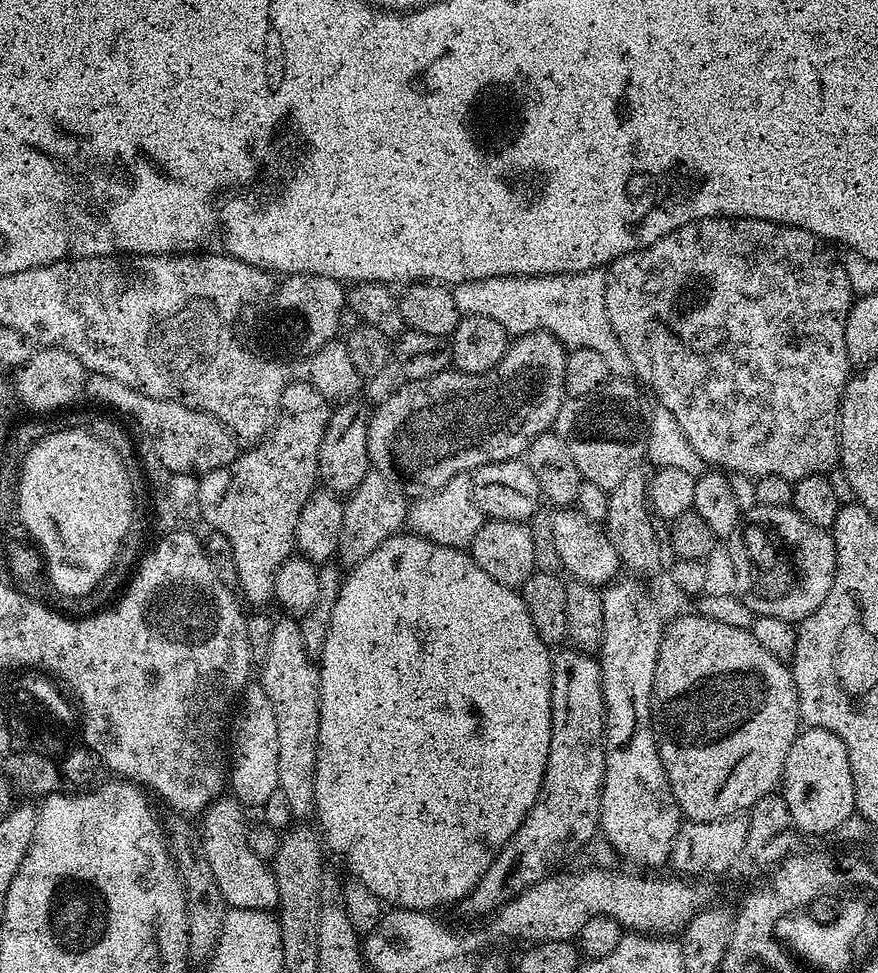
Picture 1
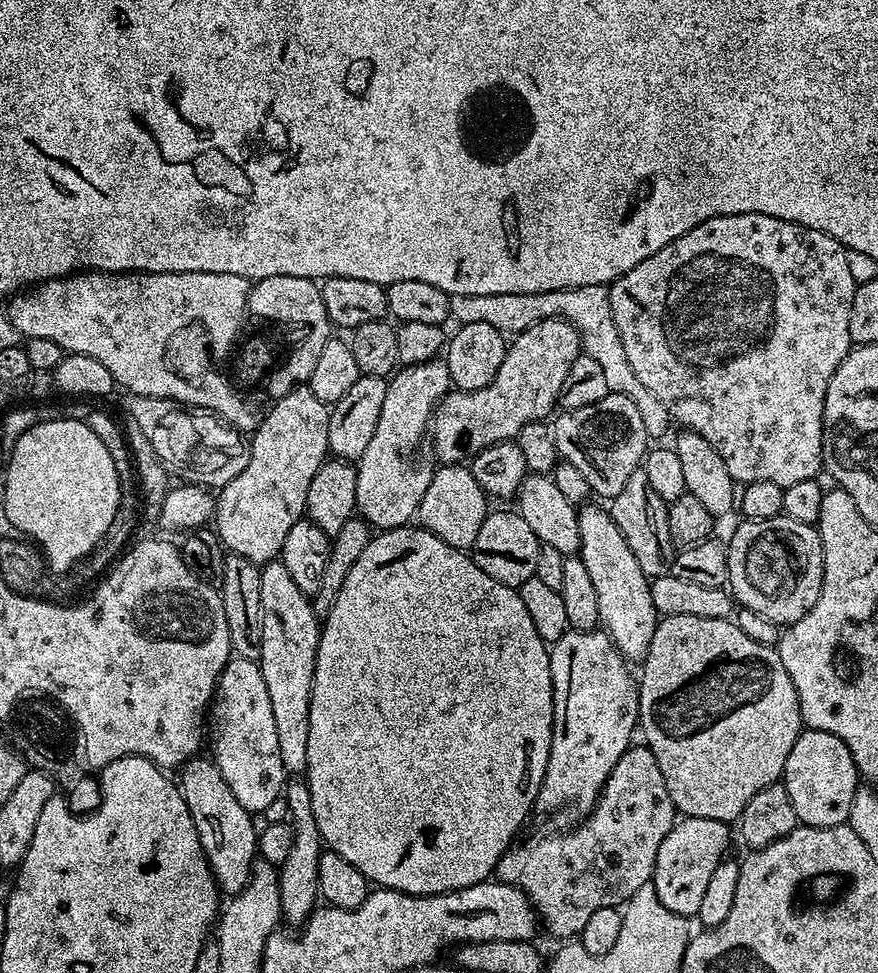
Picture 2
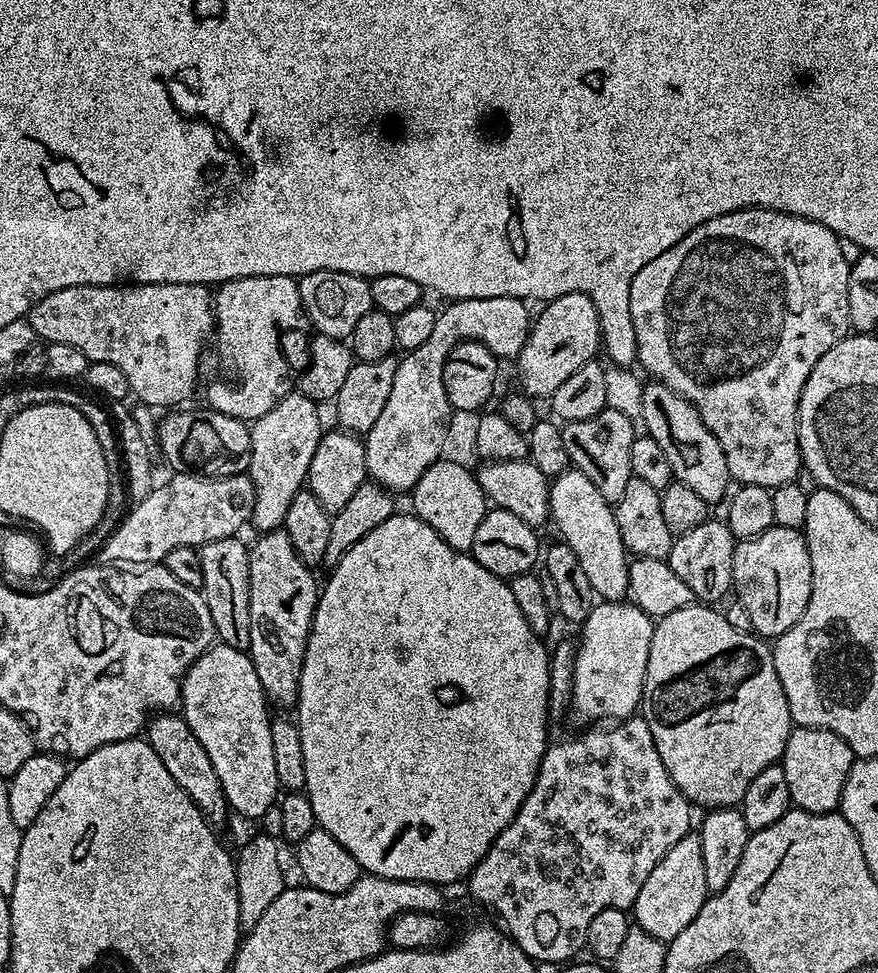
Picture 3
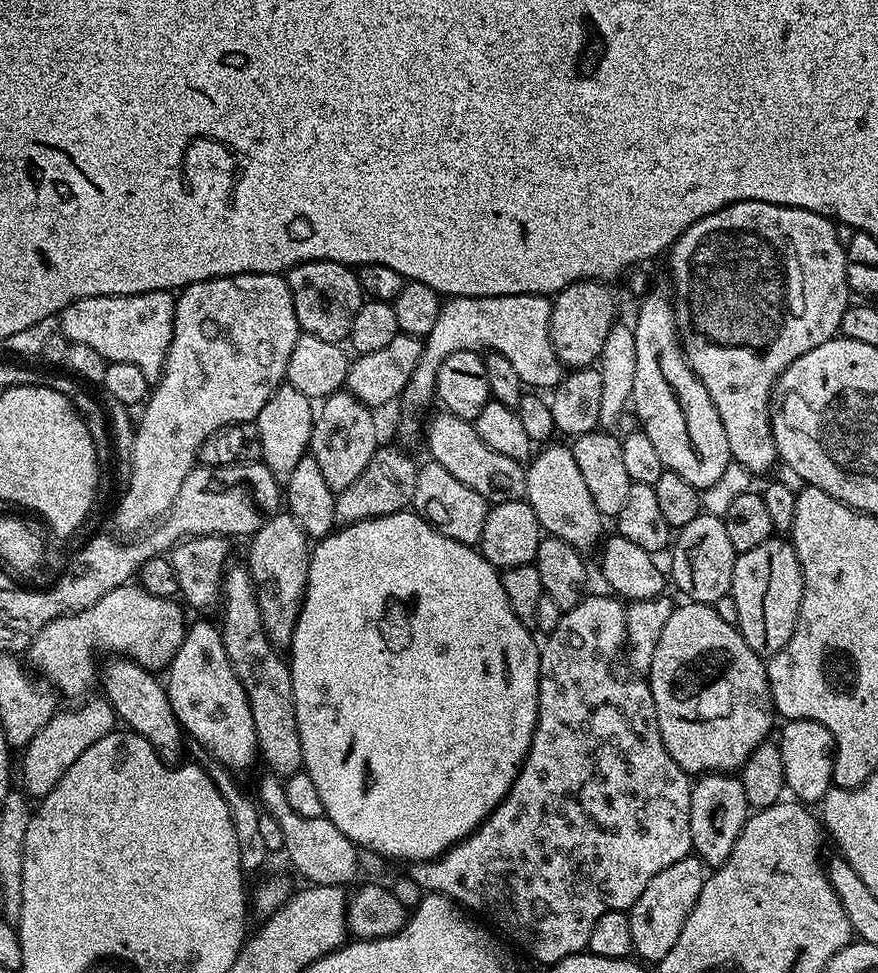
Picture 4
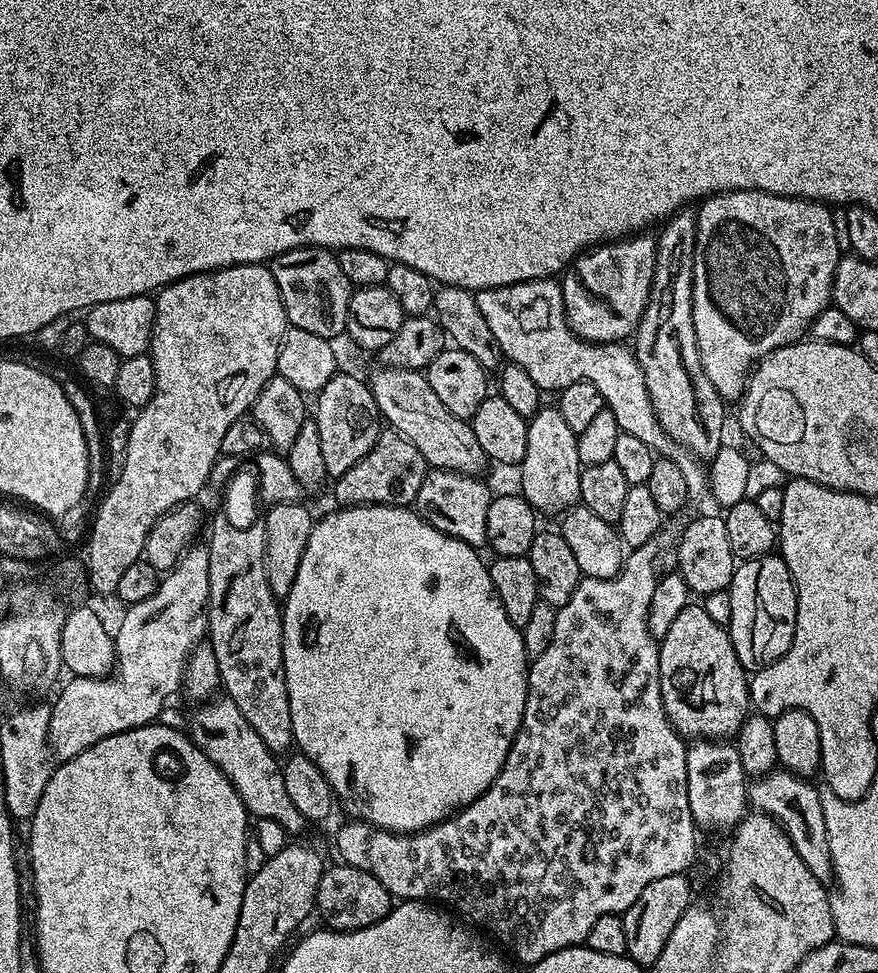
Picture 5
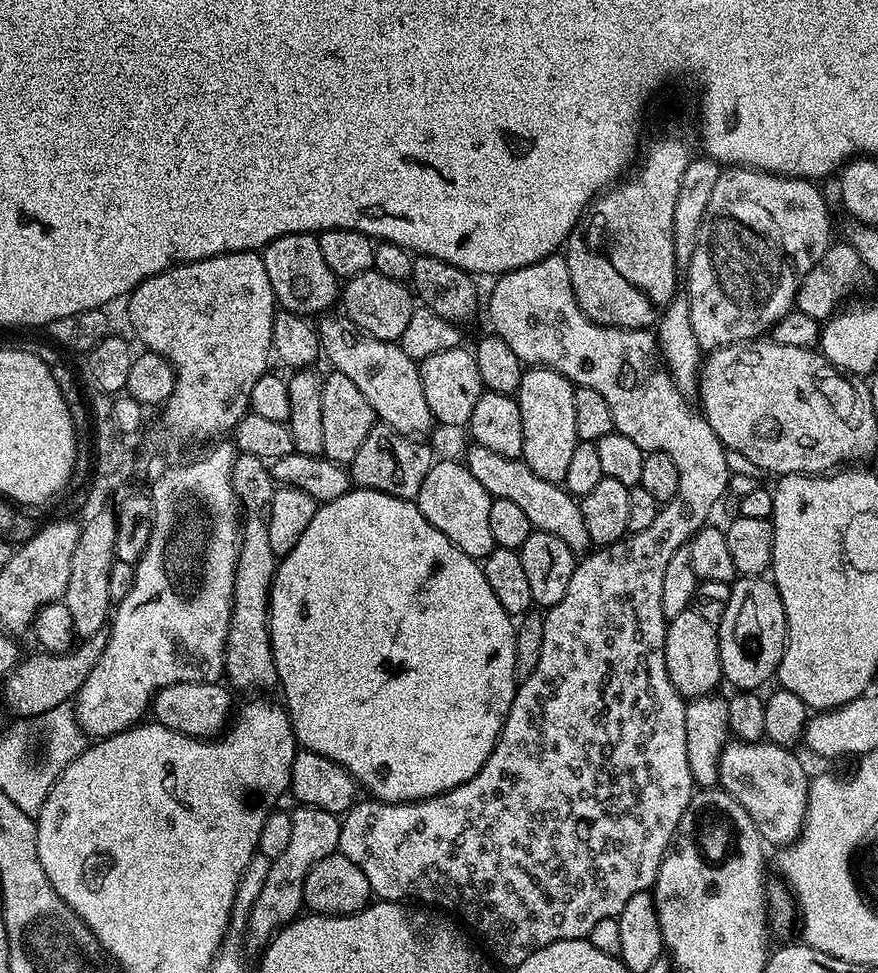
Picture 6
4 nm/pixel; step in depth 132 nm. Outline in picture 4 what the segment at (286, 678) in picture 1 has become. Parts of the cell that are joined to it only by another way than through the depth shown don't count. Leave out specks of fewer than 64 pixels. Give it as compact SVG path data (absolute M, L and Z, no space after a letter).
M281 510L275 516L271 516L260 529L250 538L252 544L248 548L248 561L246 567L252 575L252 581L256 587L258 598L258 610L262 610L262 622L270 642L277 649L284 650L292 643L292 635L296 629L296 623L300 617L300 608L304 605L304 591L308 585L308 558L310 555L310 541L308 535L298 526L298 522L287 511Z

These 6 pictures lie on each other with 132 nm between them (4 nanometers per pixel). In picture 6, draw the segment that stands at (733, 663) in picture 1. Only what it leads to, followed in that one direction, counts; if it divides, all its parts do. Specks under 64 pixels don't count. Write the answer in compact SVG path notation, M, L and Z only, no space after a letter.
M694 611L678 614L678 618L667 621L666 642L666 670L670 674L670 682L680 692L681 696L706 696L717 691L722 684L720 675L720 634L717 625L706 622Z

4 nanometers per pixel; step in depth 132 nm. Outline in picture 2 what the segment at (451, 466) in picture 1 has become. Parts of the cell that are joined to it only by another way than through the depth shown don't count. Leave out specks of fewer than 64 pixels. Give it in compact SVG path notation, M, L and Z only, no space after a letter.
M543 320L530 326L525 332L515 333L507 345L502 366L498 366L496 380L490 382L490 386L482 386L482 390L469 392L450 390L437 402L436 409L432 411L430 444L432 440L432 452L440 459L439 463L464 464L491 444L515 441L522 426L526 426L531 420L544 420L547 412L552 407L557 407L562 381L566 379L574 358L581 355L580 332L565 320Z

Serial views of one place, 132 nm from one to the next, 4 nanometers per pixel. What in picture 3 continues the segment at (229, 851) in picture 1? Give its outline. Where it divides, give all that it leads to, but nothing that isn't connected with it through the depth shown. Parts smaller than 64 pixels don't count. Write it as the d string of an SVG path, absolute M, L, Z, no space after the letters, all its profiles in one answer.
M168 710L153 715L146 725L146 739L154 754L162 758L162 766L170 770L170 778L174 778L174 782L178 782L178 786L182 786L186 794L190 794L194 806L202 810L205 818L213 825L220 826L230 816L228 799L222 790L222 782L218 782L218 773L210 763L210 757L206 755L206 750L202 750L202 742L194 738L194 730L190 730L183 715L173 714Z

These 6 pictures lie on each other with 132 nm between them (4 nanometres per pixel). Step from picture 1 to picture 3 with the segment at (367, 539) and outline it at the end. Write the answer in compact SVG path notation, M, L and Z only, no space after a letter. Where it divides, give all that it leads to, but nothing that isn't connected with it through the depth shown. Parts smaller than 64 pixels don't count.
M513 296L453 300L447 306L445 312L437 315L430 338L414 351L404 352L399 357L390 398L386 398L381 416L363 437L369 477L393 494L407 493L430 465L441 459L448 423L454 417L442 382L442 370L450 353L465 340L477 340L498 358L515 358L528 337L529 305Z

